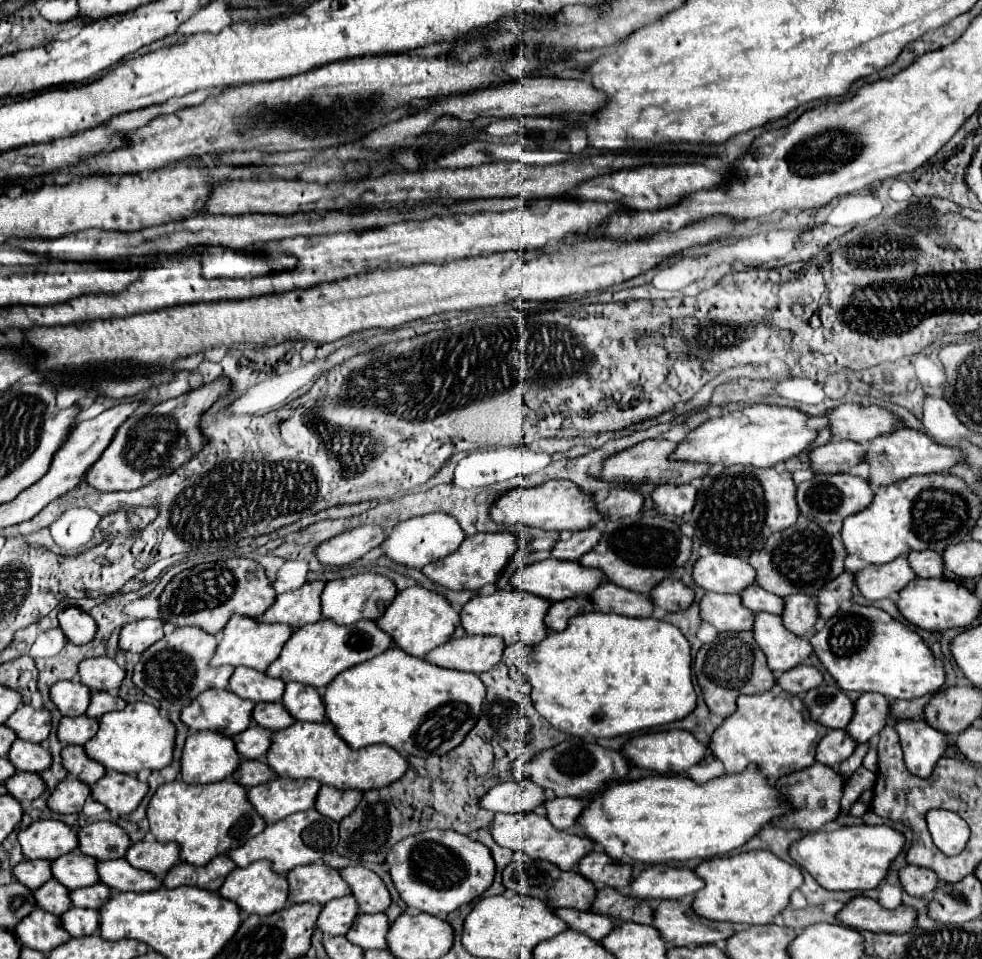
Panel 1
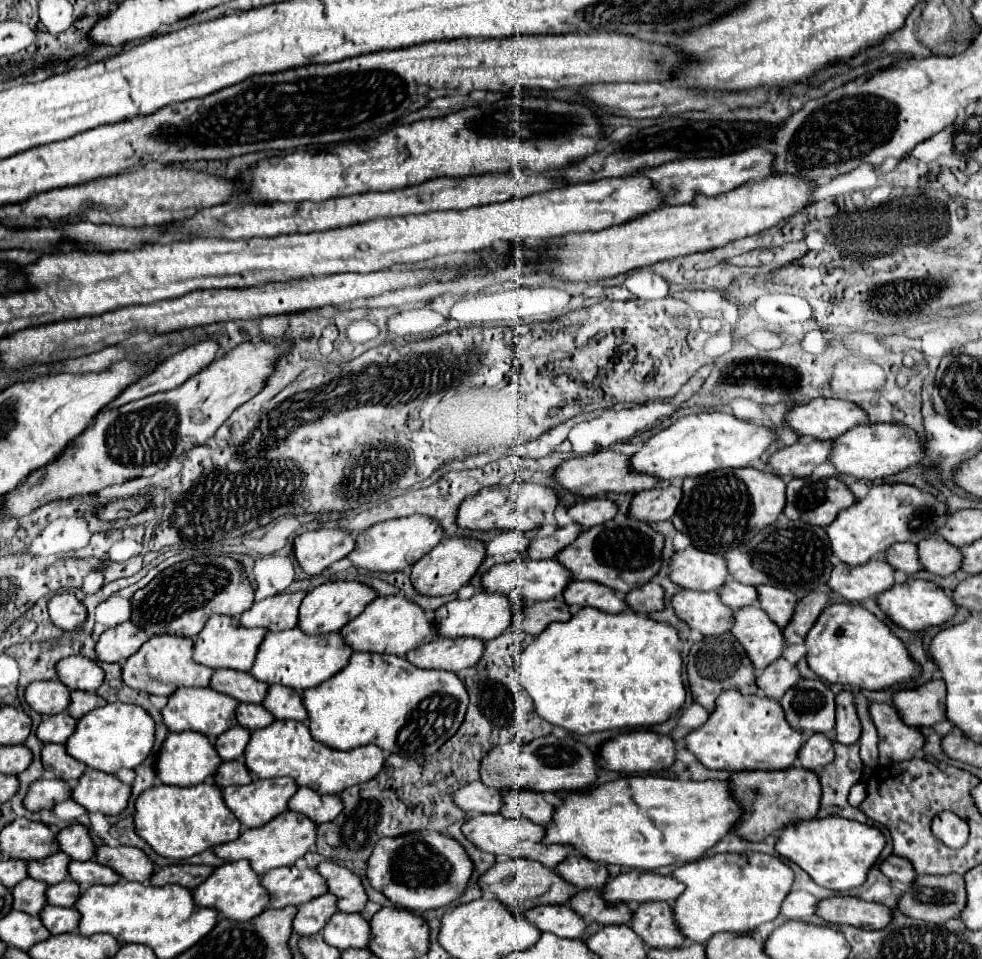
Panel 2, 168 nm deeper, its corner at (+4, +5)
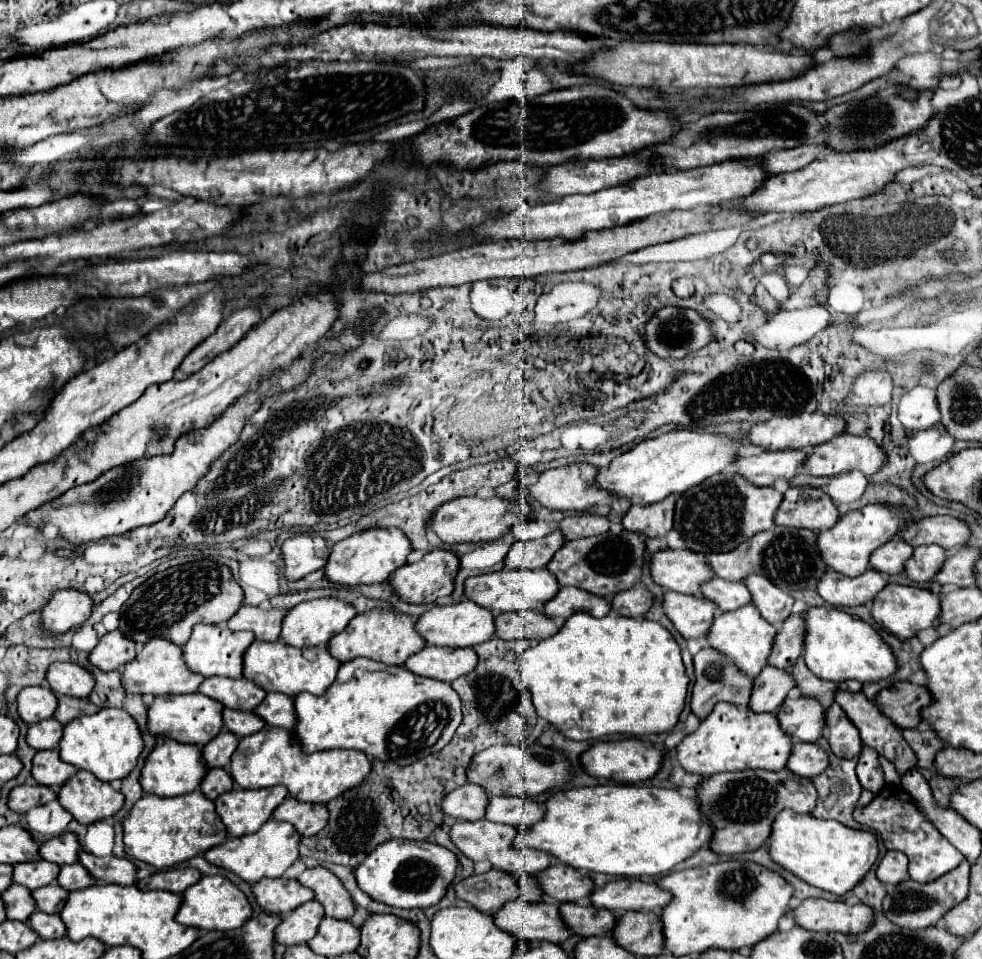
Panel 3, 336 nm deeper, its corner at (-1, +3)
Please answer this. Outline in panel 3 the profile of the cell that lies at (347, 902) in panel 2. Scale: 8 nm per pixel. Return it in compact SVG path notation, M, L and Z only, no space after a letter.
M307 868L297 876L297 882L315 892L315 900L321 902L325 916L337 920L349 920L355 904L343 884L327 868Z

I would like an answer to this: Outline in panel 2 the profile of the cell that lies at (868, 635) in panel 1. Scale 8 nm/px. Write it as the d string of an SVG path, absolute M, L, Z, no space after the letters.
M840 602L826 606L810 628L806 646L808 666L826 682L838 682L858 690L884 690L914 682L920 676L920 668L914 664L904 642L860 604Z

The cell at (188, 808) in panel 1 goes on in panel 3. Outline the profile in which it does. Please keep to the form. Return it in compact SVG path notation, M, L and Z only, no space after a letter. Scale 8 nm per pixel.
M201 790L175 798L159 798L153 794L143 794L129 810L129 816L123 820L123 842L127 858L137 858L159 870L191 860L193 856L203 854L205 850L225 840L227 830L219 820L219 816L215 814L213 802L207 800L201 794Z

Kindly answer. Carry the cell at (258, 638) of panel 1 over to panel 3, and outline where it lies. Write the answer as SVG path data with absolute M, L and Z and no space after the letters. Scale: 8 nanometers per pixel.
M197 624L189 642L183 646L183 660L187 668L201 676L227 676L227 678L241 678L243 674L243 654L253 642L251 632L231 632L223 624Z

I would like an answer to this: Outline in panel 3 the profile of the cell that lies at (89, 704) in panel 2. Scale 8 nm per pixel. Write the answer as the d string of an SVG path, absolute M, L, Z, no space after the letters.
M61 696L57 700L59 700L59 704L57 704L53 718L59 720L61 724L71 722L73 718L79 718L83 714L95 714L99 710L89 700L79 700L79 698L69 698L69 696Z

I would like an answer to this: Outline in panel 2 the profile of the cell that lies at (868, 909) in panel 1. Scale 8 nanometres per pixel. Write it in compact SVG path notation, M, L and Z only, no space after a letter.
M834 896L820 900L818 916L828 924L850 924L856 928L880 930L892 920L892 910L878 902L866 902L854 896Z

